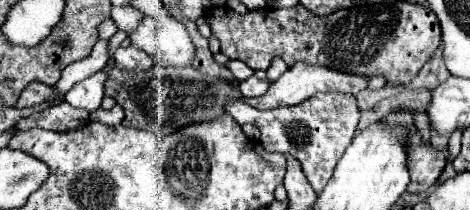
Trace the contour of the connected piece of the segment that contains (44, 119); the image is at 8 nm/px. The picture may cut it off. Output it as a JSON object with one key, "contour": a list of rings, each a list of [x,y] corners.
{"contour":[[[60,102],[54,106],[48,106],[42,112],[36,112],[28,118],[20,118],[20,122],[16,124],[18,130],[28,130],[28,128],[46,128],[46,130],[56,130],[56,132],[64,132],[64,130],[72,130],[78,128],[82,124],[88,122],[88,112],[70,106],[68,102]]]}

